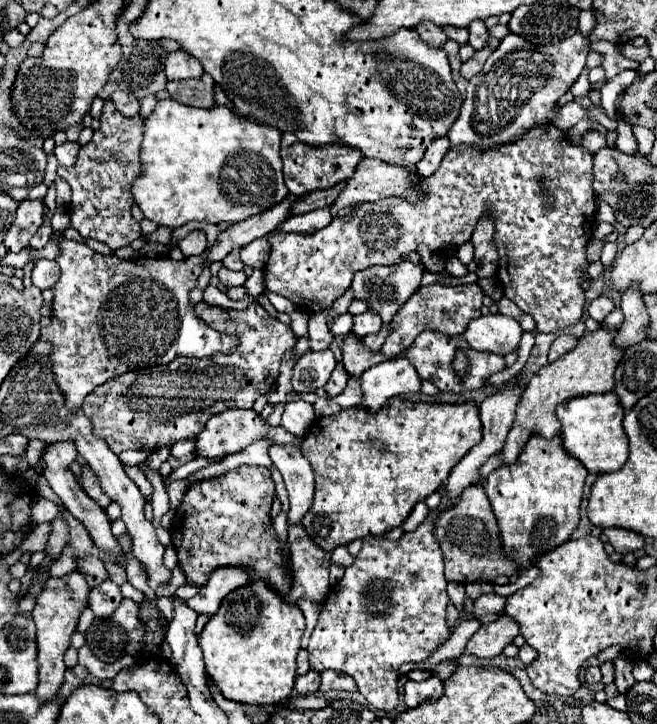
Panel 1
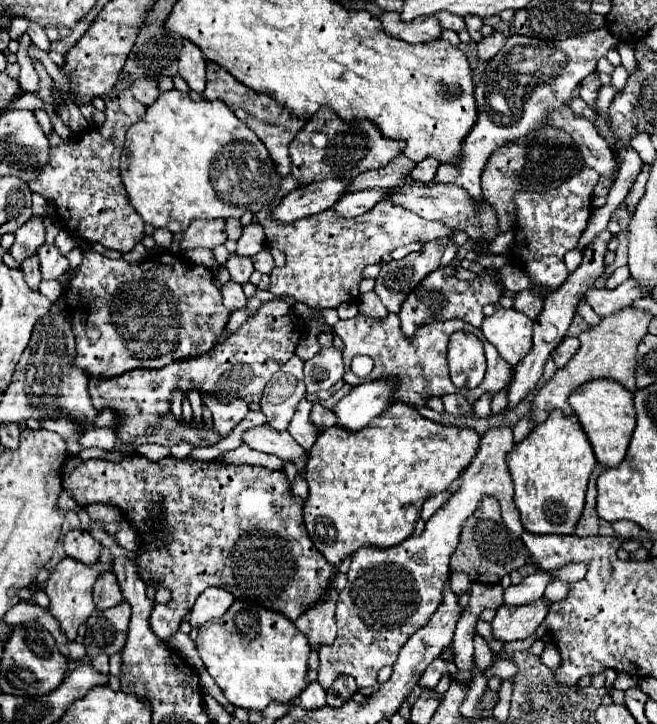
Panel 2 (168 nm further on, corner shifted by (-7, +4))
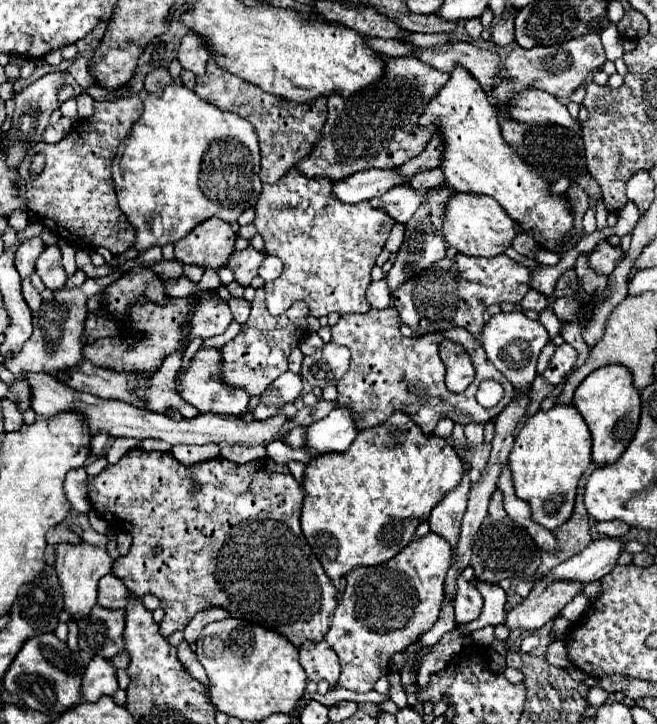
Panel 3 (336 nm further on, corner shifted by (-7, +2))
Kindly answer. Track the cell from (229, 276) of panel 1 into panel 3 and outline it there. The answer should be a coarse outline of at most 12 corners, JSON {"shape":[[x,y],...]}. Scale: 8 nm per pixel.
{"shape":[[253,246],[233,252],[227,266],[235,282],[249,286],[265,254]]}

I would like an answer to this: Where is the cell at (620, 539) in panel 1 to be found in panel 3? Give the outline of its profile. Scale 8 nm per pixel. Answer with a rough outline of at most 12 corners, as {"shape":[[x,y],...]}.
{"shape":[[623,520],[597,522],[597,532],[625,538],[629,524]]}

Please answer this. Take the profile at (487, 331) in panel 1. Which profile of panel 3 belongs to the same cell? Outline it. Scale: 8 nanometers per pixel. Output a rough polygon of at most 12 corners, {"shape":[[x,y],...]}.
{"shape":[[499,312],[479,338],[517,390],[529,388],[547,330]]}

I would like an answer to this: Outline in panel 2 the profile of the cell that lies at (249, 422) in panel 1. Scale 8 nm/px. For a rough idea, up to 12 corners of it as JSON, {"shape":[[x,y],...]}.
{"shape":[[203,394],[215,432],[227,436],[247,416],[247,402]]}

